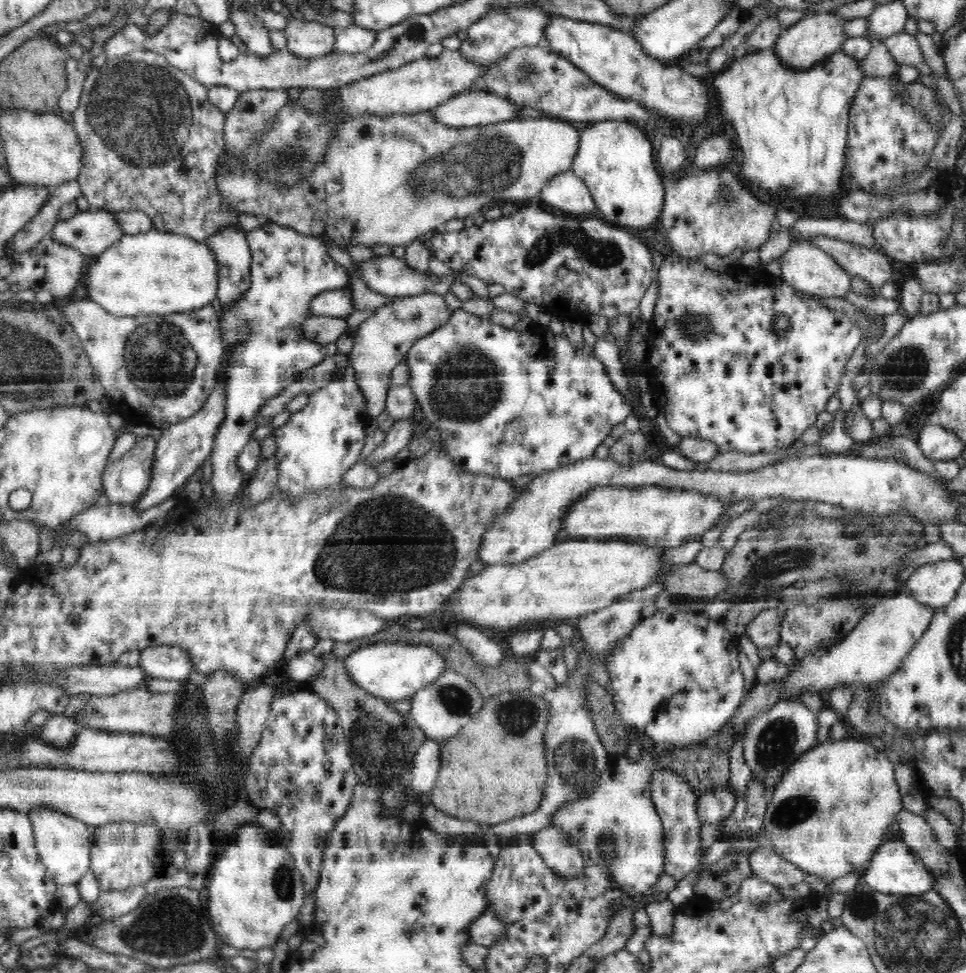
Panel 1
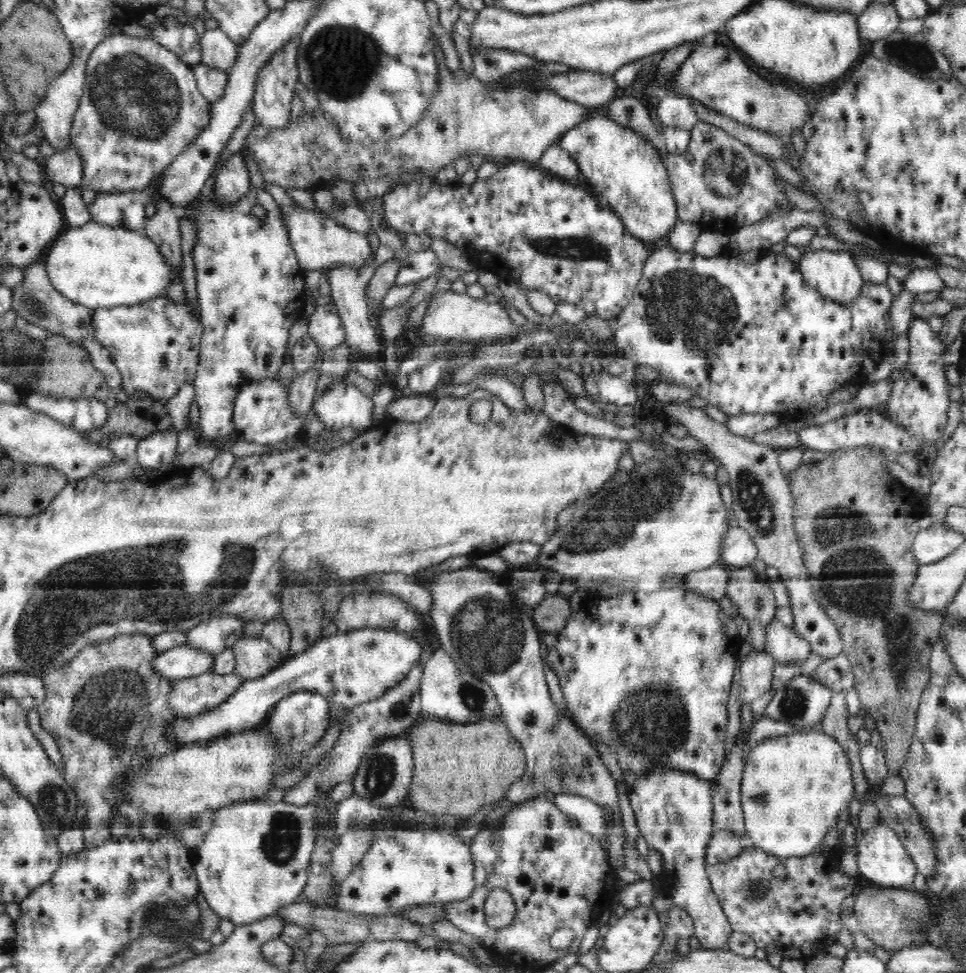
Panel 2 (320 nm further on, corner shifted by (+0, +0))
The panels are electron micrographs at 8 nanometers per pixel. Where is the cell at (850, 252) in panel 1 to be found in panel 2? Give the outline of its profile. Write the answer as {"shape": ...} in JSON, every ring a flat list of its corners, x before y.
{"shape":[[698,121,698,124,689,131,690,142,685,152,669,153,664,162,674,199,676,199,678,219,694,222,701,231,720,231,730,236,743,226,770,218,778,205,786,209,792,207,782,187,778,185,780,176,776,170,750,146,742,143,739,138,728,134,722,128,704,121]]}

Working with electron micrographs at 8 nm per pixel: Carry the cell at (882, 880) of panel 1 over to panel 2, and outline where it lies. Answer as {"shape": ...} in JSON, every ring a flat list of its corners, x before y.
{"shape":[[886,825,859,831,856,838,859,875,872,881,875,886,888,889,912,888,918,870,912,857,904,848,896,831]]}

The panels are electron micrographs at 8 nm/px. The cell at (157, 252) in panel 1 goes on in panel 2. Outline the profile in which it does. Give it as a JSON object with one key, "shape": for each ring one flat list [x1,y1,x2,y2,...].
{"shape":[[92,220,79,227,66,226,48,247,42,261,53,287,72,302,87,306,91,310,120,305,132,306,155,299,157,296,166,295,166,288,172,282,169,262,164,260,159,245,146,234,140,230,131,231,122,227,101,225]]}

